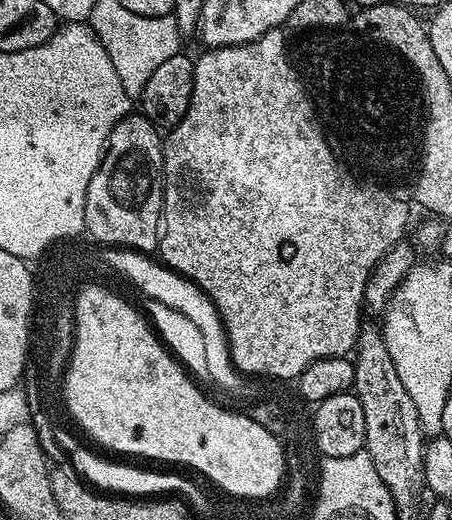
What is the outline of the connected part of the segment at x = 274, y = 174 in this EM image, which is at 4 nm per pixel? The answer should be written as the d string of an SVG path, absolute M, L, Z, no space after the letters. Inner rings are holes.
M282 29L270 30L255 42L207 48L202 51L203 55L195 58L193 100L189 100L189 112L185 112L182 120L163 138L163 220L157 254L164 266L170 266L191 282L196 282L211 297L231 345L231 359L239 371L244 375L264 374L267 378L295 380L302 370L309 368L309 364L322 358L341 358L356 349L361 327L359 313L365 310L363 293L366 282L374 266L390 251L387 244L391 240L379 238L383 234L375 232L375 224L371 224L371 228L365 224L363 230L363 222L355 224L349 220L353 214L353 200L361 196L362 186L355 186L355 182L339 174L335 162L331 162L331 154L327 154L327 146L323 146L319 134L311 130L303 95L292 78L289 60L282 57L284 40Z

